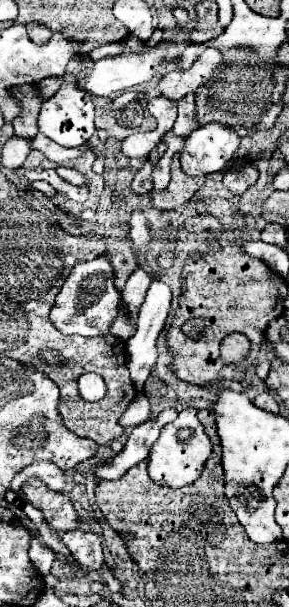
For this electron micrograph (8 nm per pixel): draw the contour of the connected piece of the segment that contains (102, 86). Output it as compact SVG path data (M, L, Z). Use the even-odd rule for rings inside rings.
M153 47L147 53L119 53L115 57L103 57L99 61L95 61L91 69L87 69L85 65L79 63L79 59L83 59L83 55L73 55L71 61L67 63L65 73L73 75L77 85L83 91L89 91L89 93L99 95L99 97L109 97L111 93L135 87L135 83L149 83L153 79L153 75L159 73L159 69L161 69L163 53L165 53L165 47Z

